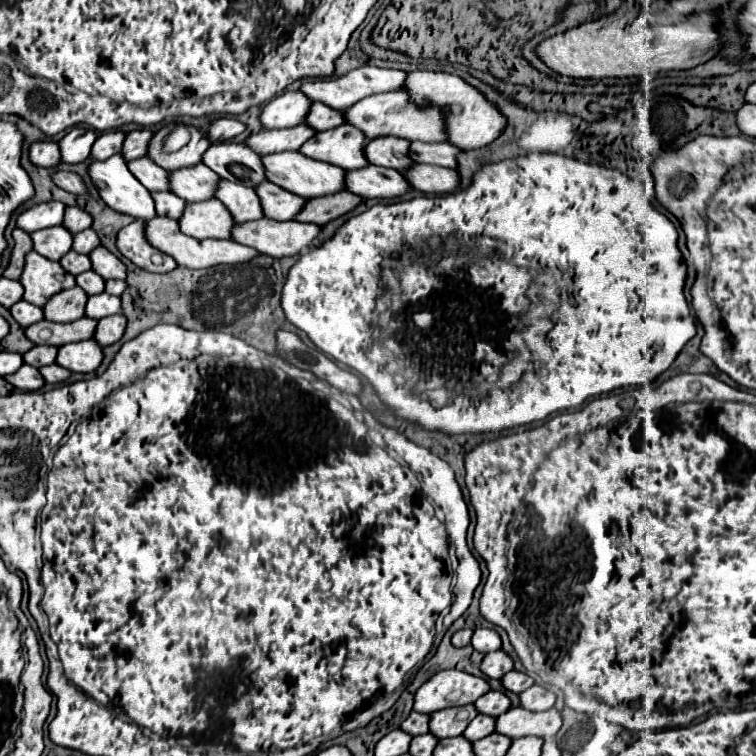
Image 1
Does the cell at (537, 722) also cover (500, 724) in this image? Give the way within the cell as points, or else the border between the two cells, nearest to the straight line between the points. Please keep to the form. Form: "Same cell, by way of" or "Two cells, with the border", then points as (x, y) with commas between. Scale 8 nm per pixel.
Same cell, by way of (518, 730)

